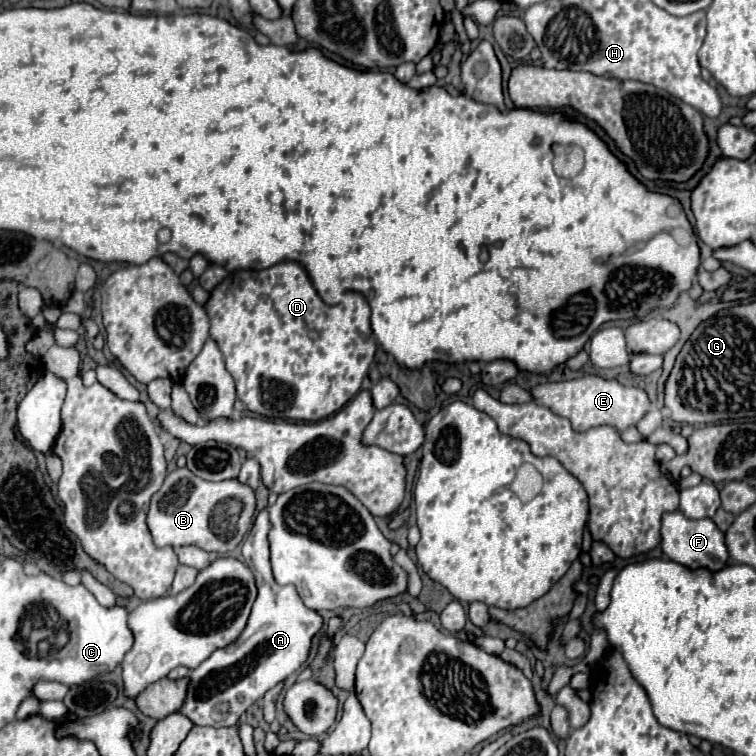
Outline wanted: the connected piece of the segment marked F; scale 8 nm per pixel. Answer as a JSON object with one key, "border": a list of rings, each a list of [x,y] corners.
{"border":[[[680,510],[666,512],[666,514],[662,514],[660,536],[662,536],[662,542],[660,542],[662,552],[670,560],[674,560],[682,566],[688,566],[688,568],[708,566],[712,570],[720,570],[728,562],[728,550],[726,550],[726,544],[724,544],[724,534],[716,528],[716,524],[710,518],[690,520]]]}

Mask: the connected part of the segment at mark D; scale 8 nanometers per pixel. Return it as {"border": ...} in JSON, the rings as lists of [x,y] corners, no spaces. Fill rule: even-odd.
{"border":[[[280,262],[272,268],[266,268],[266,270],[238,270],[238,272],[232,272],[228,274],[212,292],[210,292],[210,300],[206,302],[206,312],[208,312],[208,318],[212,322],[212,328],[210,328],[210,338],[214,338],[224,354],[224,360],[226,360],[226,370],[232,374],[234,382],[236,382],[236,392],[238,392],[238,398],[242,400],[242,404],[254,412],[254,414],[260,414],[260,416],[266,416],[266,418],[278,418],[278,420],[304,420],[304,422],[318,422],[330,414],[334,414],[336,410],[340,410],[352,396],[356,396],[360,392],[360,386],[362,386],[362,380],[366,376],[366,370],[368,366],[372,364],[374,360],[374,352],[376,352],[376,338],[374,338],[374,332],[370,328],[370,306],[366,302],[366,298],[360,294],[360,292],[346,292],[340,300],[340,304],[326,304],[318,292],[314,290],[312,282],[310,282],[310,276],[306,274],[304,266],[298,264],[298,262]],[[310,332],[316,332],[318,336],[316,338],[310,338]]]}

